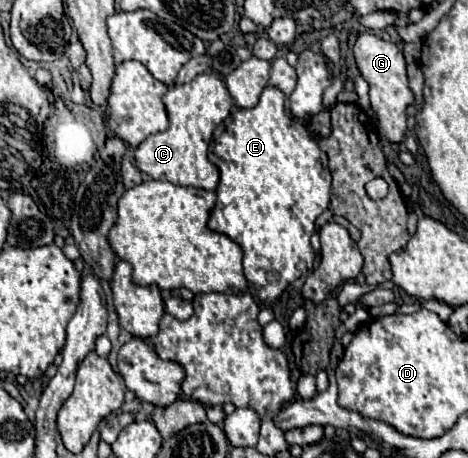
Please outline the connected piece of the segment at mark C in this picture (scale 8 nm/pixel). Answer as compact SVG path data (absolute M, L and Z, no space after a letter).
M216 72L198 74L192 82L172 86L164 94L164 106L170 118L170 126L164 132L150 134L134 152L140 172L154 180L168 180L178 186L194 186L214 190L220 180L220 172L208 160L208 144L214 128L228 118L232 110L232 98Z

